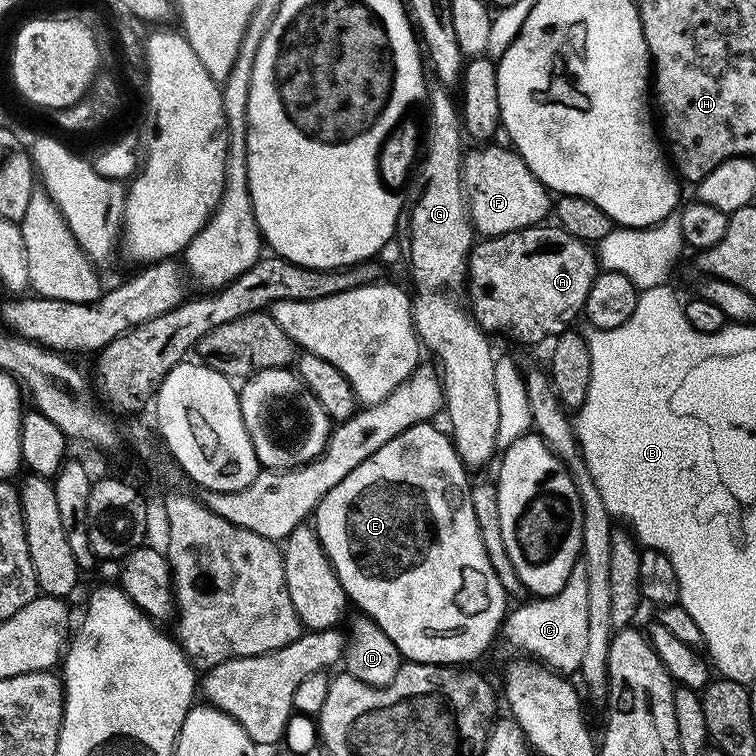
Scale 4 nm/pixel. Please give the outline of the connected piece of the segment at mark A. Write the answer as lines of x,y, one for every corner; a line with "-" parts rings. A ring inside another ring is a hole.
548,226
519,228
516,232
489,236
473,243
468,256
466,304
476,325
485,332
505,332
524,344
540,344
569,331
571,324
568,323
583,313
586,294
590,294
590,286
594,286
598,275
597,253
589,241
574,238
574,234
562,227
544,227

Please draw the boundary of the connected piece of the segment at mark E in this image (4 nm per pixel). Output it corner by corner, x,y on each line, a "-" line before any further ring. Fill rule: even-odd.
425,422
423,424
414,424
410,426
409,429
403,430
402,433
398,434
397,437
390,439
377,453
370,455
366,458
364,462
360,465
355,466
354,470
350,474
346,475
346,478
342,478
342,482
338,482
336,486
322,498
321,502
314,511
314,527
318,538
322,542
324,547
324,552
330,559
332,559
332,565
334,570
338,574
340,579
340,584
344,588
344,592
347,594
349,601
353,605
360,604
359,611
363,615
368,616
374,621
374,623
382,629
386,634
386,638
390,638
390,642
394,642
394,646
398,646
401,657
405,661
411,662
413,664
446,664
449,666
464,666
469,662
468,660
476,660
488,647
492,644
492,639
498,636
501,631
502,625
506,619
506,607
504,608
504,603
506,603
506,597
504,591
502,590
502,582
498,582
498,574
494,574
494,566
490,566
490,558
486,558
486,546
482,546
482,534
478,534
478,522
474,518
474,506
472,505
472,489
470,487
470,479
468,480
469,473
466,471
466,465
460,461
460,456
456,452
456,446
452,443
451,439
447,435
444,436
435,428
435,423

